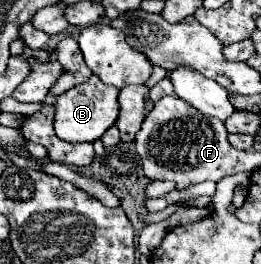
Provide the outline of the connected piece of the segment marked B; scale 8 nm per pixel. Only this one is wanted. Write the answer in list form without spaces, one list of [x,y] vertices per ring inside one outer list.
[[[91,77],[87,83],[81,83],[69,91],[65,91],[63,95],[59,95],[57,99],[57,111],[55,111],[55,133],[63,139],[63,141],[71,141],[71,143],[81,143],[81,141],[89,141],[93,143],[95,139],[99,139],[111,125],[115,125],[117,117],[119,117],[119,89],[115,89],[113,85],[105,85],[103,81],[99,81],[99,77]]]

